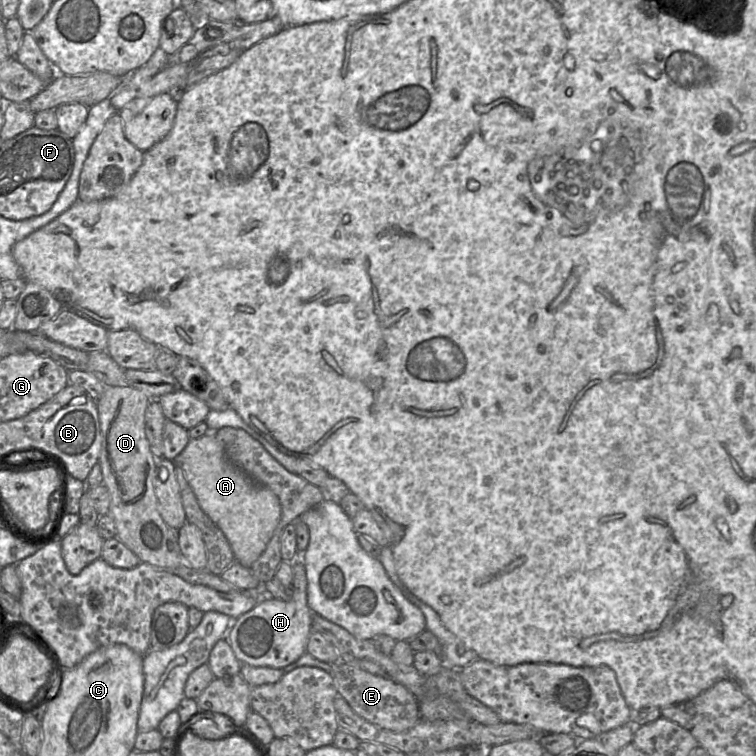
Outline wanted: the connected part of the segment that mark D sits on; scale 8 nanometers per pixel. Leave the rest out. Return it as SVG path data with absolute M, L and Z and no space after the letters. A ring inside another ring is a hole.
M130 385L106 387L97 402L101 429L100 464L103 484L109 490L111 503L109 515L116 527L116 537L140 560L164 570L173 570L184 562L178 543L178 530L168 526L157 509L154 491L156 457L151 452L145 432L145 411L152 398Z

